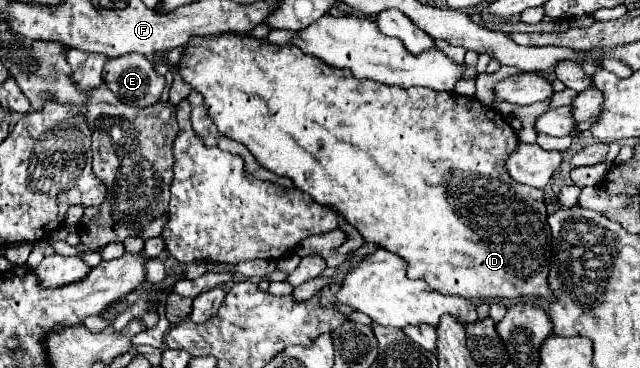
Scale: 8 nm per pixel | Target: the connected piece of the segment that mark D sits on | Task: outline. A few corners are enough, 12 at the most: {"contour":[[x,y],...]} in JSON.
{"contour":[[193,36],[219,132],[447,296],[545,298],[477,98]]}

